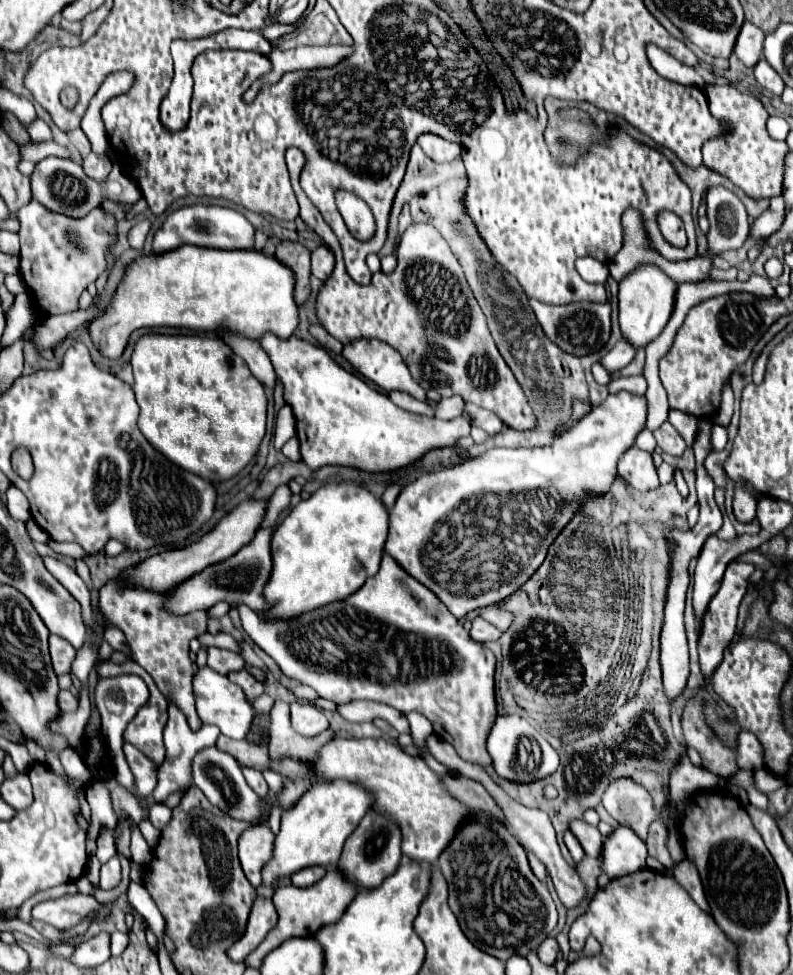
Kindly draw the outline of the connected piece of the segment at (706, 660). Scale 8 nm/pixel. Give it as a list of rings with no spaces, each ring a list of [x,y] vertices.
[[[731,562],[725,570],[725,576],[721,580],[721,588],[719,592],[711,598],[709,606],[707,606],[707,612],[703,616],[703,622],[701,622],[701,630],[699,630],[699,644],[697,644],[697,650],[699,650],[699,664],[701,664],[701,674],[705,680],[709,680],[715,670],[719,668],[721,660],[723,660],[723,650],[727,646],[727,642],[731,642],[735,638],[735,624],[737,624],[737,610],[739,610],[739,604],[747,592],[747,578],[749,574],[753,572],[753,564],[747,564],[747,562]]]

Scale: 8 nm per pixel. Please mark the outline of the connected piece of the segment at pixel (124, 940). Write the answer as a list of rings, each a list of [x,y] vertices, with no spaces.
[[[113,932],[111,934],[111,956],[121,954],[129,944],[129,936],[125,932]]]

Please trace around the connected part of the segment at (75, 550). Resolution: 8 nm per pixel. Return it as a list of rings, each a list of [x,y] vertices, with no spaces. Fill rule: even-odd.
[[[49,539],[48,545],[56,554],[70,556],[74,559],[83,559],[85,556],[89,556],[81,546],[75,543],[59,543]]]

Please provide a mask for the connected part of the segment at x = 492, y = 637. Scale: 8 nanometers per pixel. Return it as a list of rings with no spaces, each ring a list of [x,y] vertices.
[[[481,618],[473,620],[473,626],[469,630],[469,636],[477,642],[497,641],[502,635],[502,631],[497,630],[495,626],[489,626],[487,622],[481,622]]]

